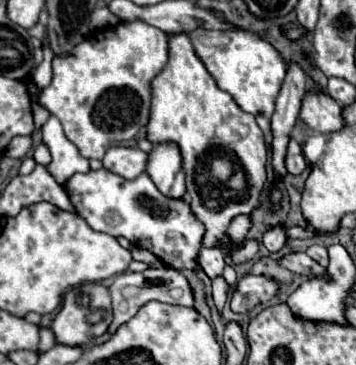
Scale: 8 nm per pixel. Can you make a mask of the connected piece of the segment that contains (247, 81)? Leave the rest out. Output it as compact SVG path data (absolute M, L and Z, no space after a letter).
M197 28L189 36L197 56L203 60L205 68L211 72L217 86L229 92L245 112L255 116L259 128L265 134L265 142L271 144L269 120L273 114L275 98L287 74L289 62L281 56L281 52L273 44L269 44L267 40L245 28L231 28L231 30Z

